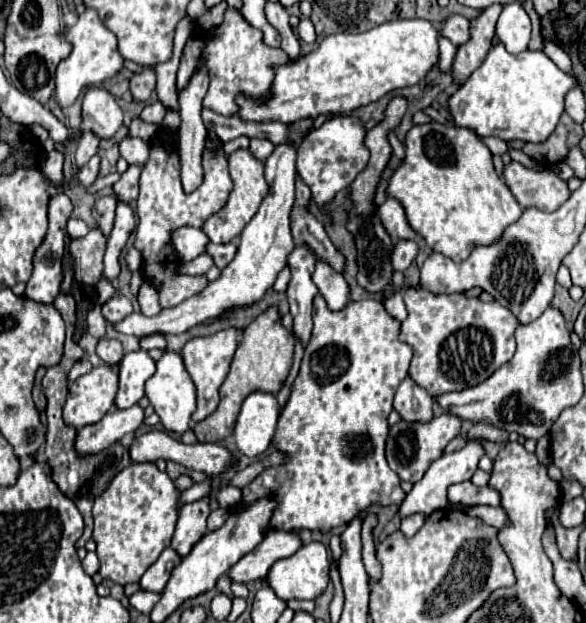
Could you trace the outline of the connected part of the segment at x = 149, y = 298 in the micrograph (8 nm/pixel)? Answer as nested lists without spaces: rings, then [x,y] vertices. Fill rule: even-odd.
[[[143,282],[141,290],[139,290],[139,306],[141,306],[141,312],[145,316],[157,316],[161,312],[161,306],[159,306],[159,298],[157,298],[157,292],[155,288],[149,284],[149,282]]]

